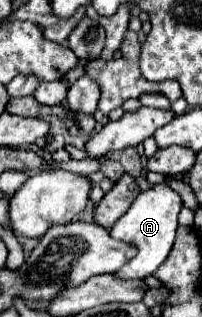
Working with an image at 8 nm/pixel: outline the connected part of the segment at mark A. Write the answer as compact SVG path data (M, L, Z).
M163 183L153 185L153 189L143 191L133 201L129 211L109 229L109 233L115 239L129 243L137 249L137 255L131 261L127 261L119 271L113 273L117 279L143 279L159 269L159 265L167 259L169 249L173 247L175 231L177 231L177 213L181 207L183 207L181 197L169 185Z

